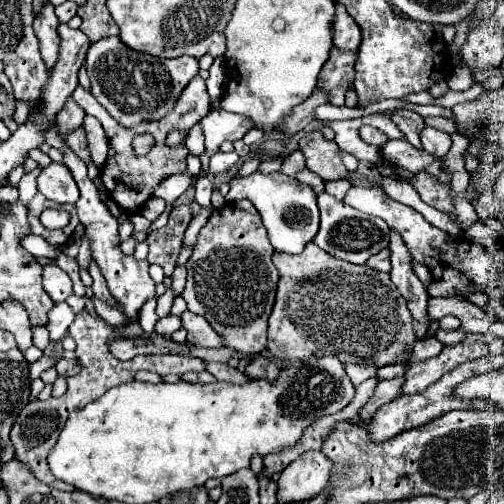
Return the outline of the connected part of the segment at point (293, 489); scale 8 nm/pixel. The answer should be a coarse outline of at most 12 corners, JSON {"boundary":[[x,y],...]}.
{"boundary":[[305,451],[277,479],[277,503],[321,493],[333,461]]}

